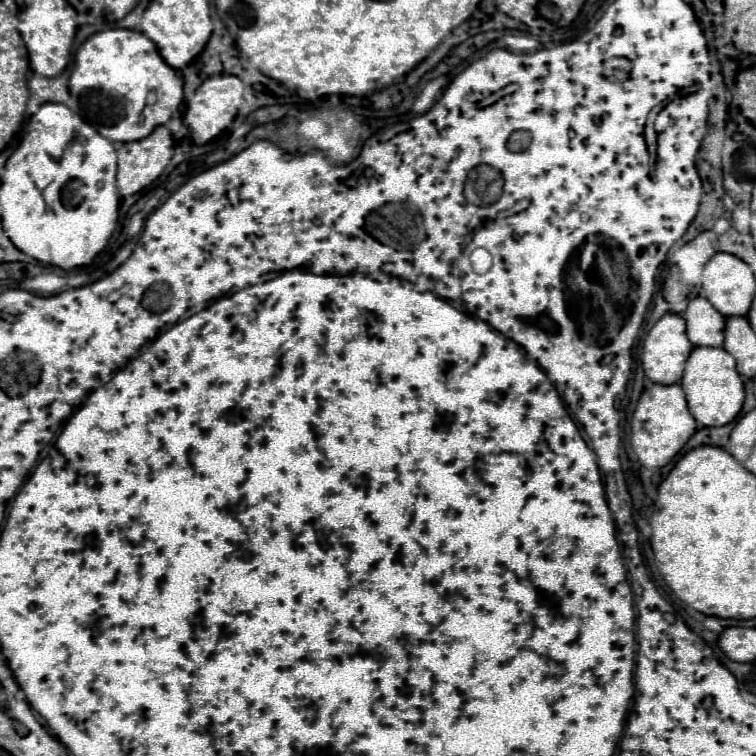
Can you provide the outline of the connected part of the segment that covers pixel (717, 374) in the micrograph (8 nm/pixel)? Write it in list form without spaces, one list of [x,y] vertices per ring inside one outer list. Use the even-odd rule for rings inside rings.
[[[695,347],[687,359],[681,387],[687,393],[691,415],[703,427],[731,423],[741,411],[745,399],[743,381],[735,369],[735,357],[731,357],[731,353],[727,353],[723,347]]]

